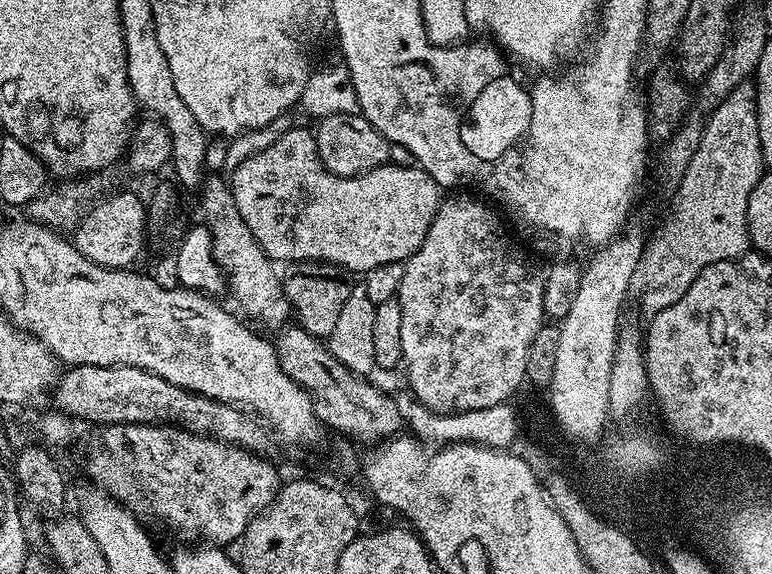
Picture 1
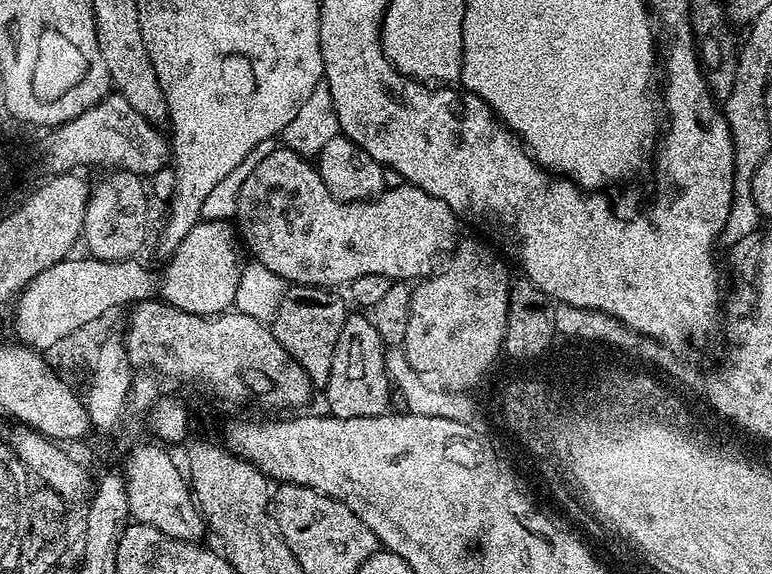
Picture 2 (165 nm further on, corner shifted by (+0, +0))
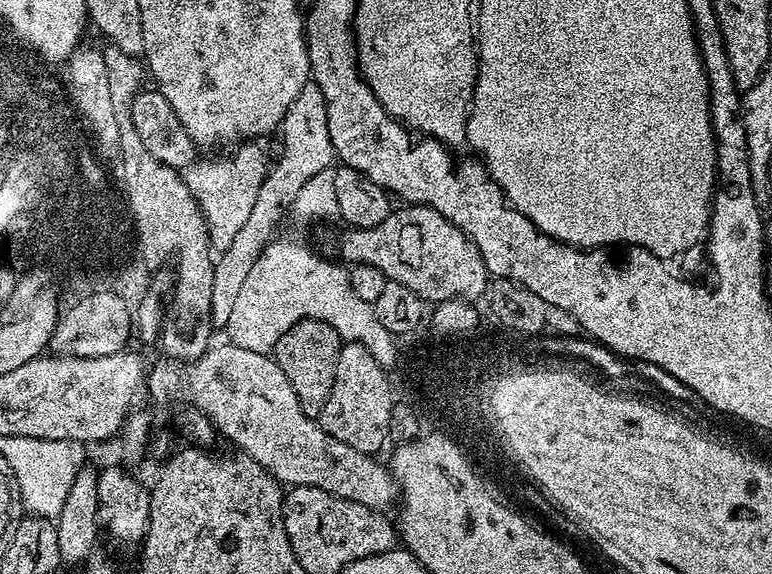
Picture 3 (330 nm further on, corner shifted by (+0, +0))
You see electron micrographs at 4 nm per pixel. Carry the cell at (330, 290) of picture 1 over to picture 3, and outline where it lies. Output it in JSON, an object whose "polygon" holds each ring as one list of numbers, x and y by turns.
{"polygon":[[300,320,294,326,290,326,290,330,282,334,282,338,278,338,274,359,282,374,286,374,298,398,298,406,302,406,307,416,319,418,326,406,326,398,330,398,341,343,334,326,330,326,325,320]]}

